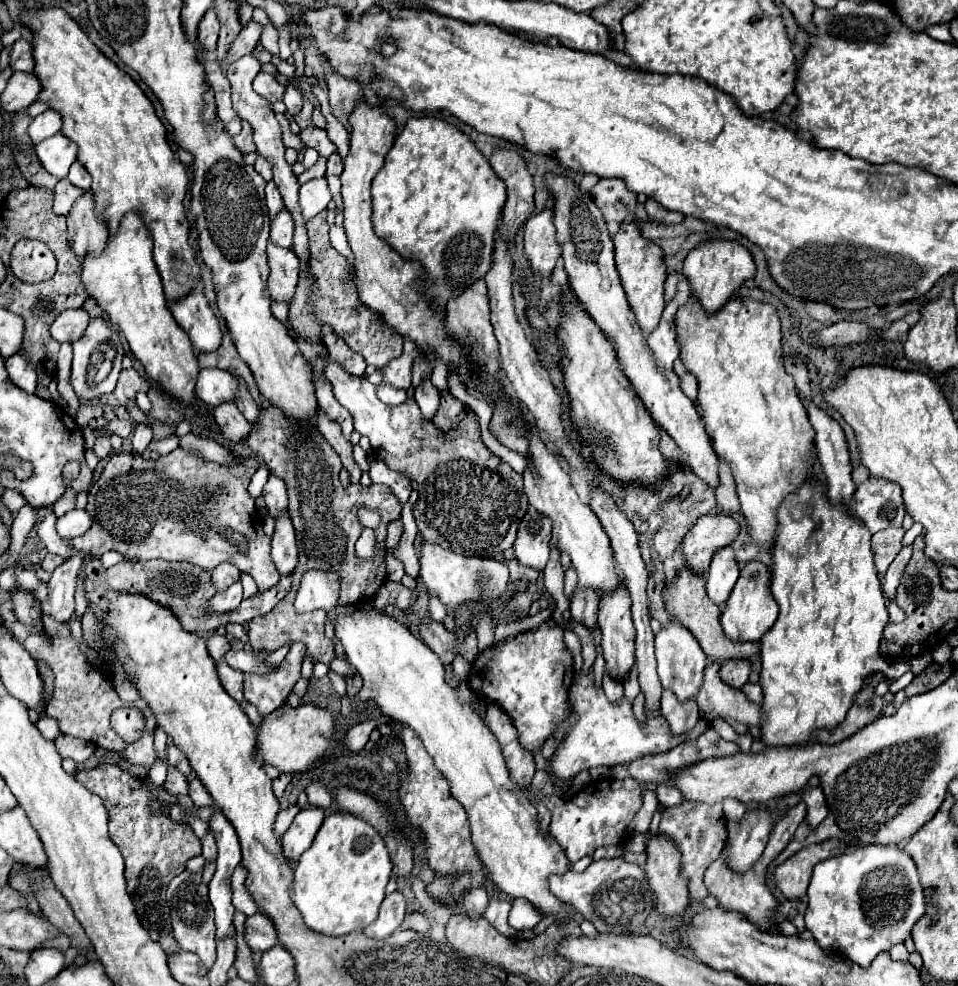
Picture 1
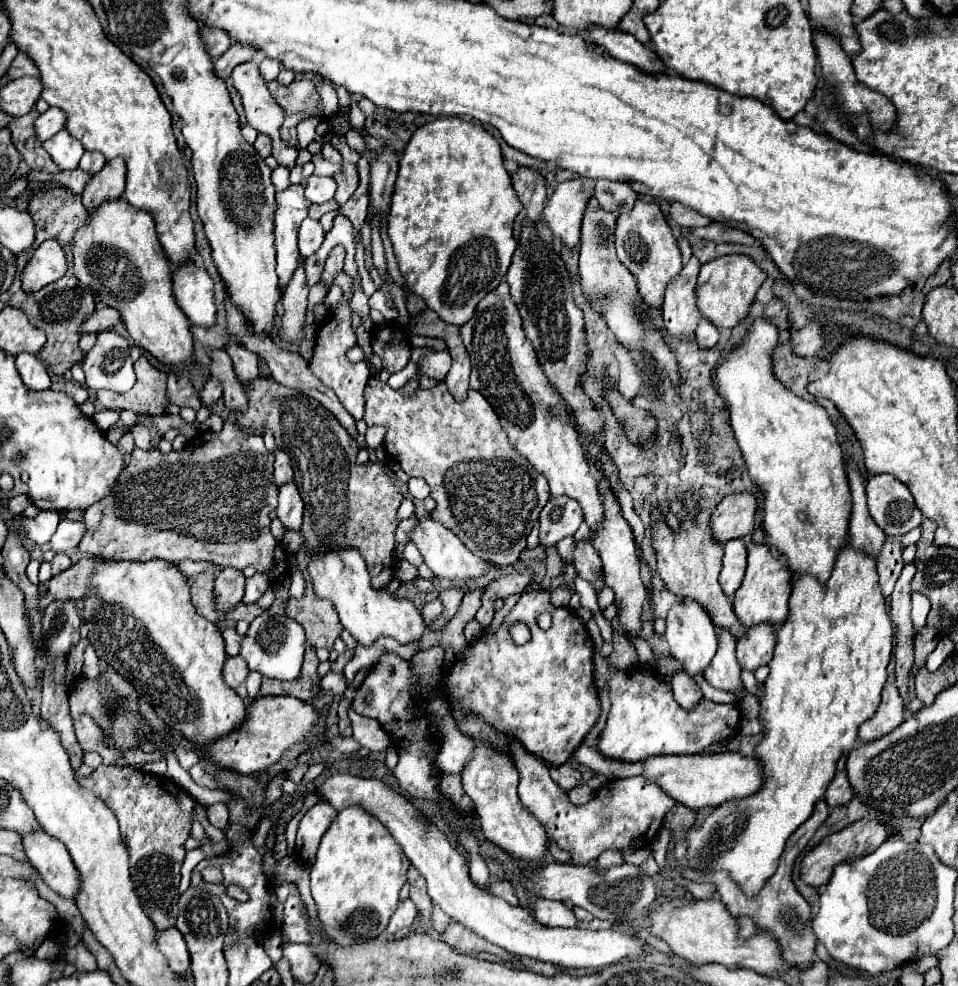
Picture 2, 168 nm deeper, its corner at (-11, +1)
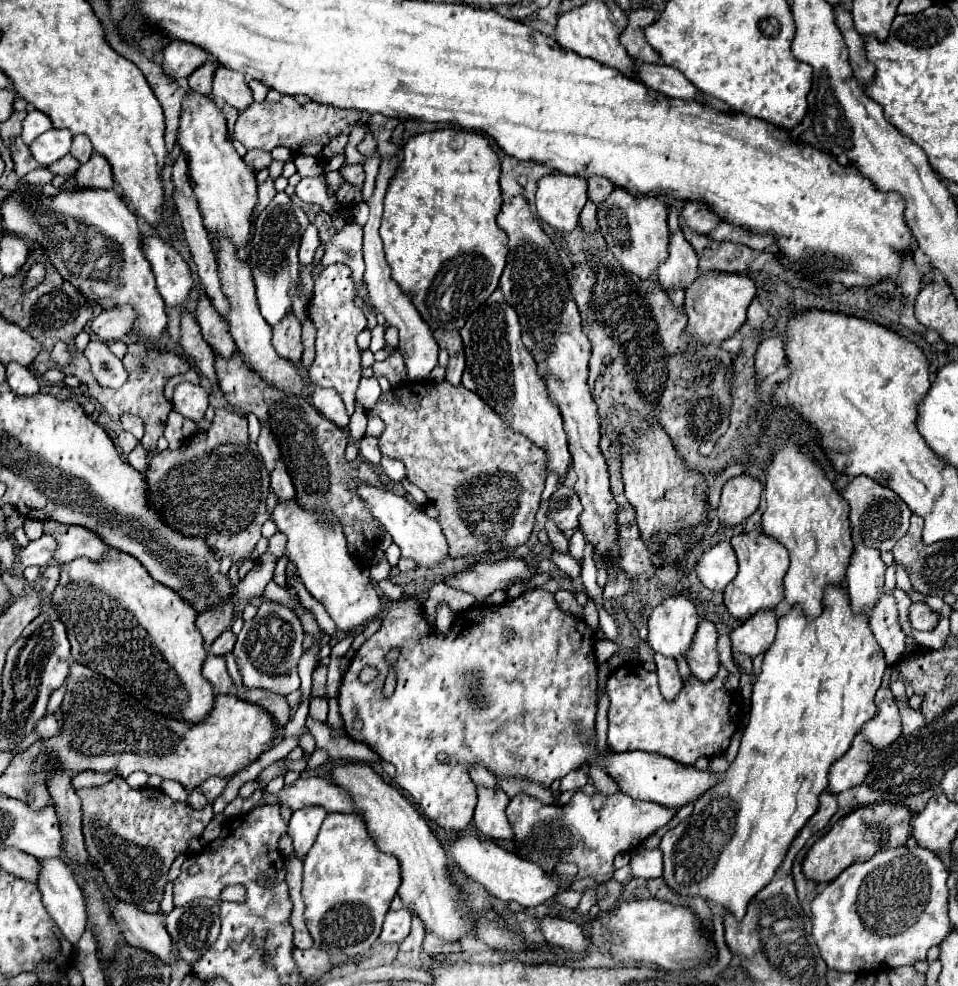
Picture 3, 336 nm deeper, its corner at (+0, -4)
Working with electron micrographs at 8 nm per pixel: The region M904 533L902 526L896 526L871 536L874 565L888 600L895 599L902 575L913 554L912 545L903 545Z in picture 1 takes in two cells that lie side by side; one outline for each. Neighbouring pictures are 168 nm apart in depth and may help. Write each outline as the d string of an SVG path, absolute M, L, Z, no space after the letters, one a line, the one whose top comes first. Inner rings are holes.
M902 526L885 528L871 536L871 545L874 553L874 565L880 579L883 579L891 562L903 547L905 530Z
M903 545L899 554L891 562L885 576L881 579L882 591L884 591L884 595L887 596L888 600L895 599L898 585L900 584L902 575L904 575L906 565L910 562L912 554L912 545Z

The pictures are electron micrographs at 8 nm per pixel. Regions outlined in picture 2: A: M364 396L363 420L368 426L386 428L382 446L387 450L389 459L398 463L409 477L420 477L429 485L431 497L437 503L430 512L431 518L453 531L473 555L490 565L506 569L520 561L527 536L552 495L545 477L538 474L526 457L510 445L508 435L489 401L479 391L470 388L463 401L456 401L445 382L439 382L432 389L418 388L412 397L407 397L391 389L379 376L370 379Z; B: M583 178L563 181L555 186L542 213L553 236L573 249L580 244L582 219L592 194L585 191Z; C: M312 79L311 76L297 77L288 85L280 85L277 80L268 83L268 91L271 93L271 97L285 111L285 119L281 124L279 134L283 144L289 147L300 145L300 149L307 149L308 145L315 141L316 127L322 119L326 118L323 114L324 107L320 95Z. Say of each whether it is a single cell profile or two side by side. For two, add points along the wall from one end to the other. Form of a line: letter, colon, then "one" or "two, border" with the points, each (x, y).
A: one
B: one
C: two, border (320, 120), (315, 115), (305, 118), (296, 127), (296, 141), (298, 144)

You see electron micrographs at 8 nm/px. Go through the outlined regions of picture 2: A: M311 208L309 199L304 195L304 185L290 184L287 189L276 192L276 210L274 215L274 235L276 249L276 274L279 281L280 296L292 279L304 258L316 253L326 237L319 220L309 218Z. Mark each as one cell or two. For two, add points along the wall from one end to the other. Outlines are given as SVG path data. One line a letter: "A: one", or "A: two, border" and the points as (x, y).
A: two, border (307, 215), (302, 220), (297, 232), (297, 246), (302, 259)

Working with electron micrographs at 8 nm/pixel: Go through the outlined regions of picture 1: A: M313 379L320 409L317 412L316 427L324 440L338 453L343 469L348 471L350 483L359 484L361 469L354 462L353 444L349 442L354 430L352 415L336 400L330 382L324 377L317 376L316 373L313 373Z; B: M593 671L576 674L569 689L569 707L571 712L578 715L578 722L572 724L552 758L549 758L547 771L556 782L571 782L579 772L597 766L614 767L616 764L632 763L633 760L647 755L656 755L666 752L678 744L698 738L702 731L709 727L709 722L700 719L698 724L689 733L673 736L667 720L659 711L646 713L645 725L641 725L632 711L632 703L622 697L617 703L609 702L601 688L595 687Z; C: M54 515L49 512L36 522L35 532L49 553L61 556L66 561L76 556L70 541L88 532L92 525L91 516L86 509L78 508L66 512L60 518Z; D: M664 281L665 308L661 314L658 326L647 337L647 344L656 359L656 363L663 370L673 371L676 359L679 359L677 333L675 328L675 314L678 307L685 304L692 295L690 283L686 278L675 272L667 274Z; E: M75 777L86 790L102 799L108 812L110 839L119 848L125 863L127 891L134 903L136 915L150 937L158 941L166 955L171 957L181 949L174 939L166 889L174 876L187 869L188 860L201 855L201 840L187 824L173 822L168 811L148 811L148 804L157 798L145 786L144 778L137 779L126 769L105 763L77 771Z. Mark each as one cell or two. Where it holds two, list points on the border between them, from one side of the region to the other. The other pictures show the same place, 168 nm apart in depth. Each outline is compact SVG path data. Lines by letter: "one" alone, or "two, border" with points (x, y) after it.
A: two, border (320, 410), (339, 426), (341, 434), (348, 441)
B: one
C: two, border (57, 518), (55, 530), (69, 542)
D: two, border (681, 276), (676, 284), (677, 290), (671, 300), (665, 305)
E: one

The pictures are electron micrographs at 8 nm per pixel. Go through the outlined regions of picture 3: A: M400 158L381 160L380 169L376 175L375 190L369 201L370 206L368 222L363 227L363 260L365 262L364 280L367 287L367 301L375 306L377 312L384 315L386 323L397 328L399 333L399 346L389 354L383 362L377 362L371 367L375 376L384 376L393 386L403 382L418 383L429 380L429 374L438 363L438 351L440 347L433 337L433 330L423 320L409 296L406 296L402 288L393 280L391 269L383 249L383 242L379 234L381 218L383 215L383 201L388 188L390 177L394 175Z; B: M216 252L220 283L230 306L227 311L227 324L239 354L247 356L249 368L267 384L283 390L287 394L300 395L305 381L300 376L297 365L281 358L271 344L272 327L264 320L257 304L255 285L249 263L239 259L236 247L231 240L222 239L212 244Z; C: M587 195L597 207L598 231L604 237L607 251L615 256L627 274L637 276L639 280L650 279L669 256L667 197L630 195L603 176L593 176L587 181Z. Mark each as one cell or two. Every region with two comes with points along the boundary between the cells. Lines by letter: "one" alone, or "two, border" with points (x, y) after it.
A: two, border (396, 350), (401, 353), (406, 372), (406, 381)
B: one
C: two, border (616, 187), (606, 198), (597, 207)

